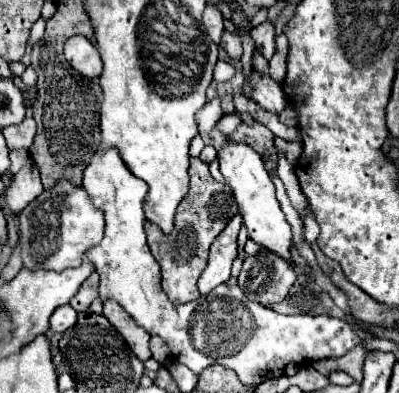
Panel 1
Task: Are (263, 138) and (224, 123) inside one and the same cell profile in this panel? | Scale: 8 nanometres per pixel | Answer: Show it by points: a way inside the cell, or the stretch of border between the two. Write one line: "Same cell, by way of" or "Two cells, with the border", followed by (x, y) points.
Two cells, with the border (229, 138), (230, 134), (233, 134), (236, 131), (236, 128), (238, 128), (238, 126), (243, 123)

